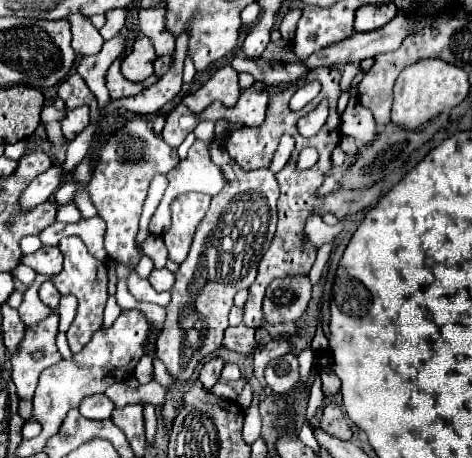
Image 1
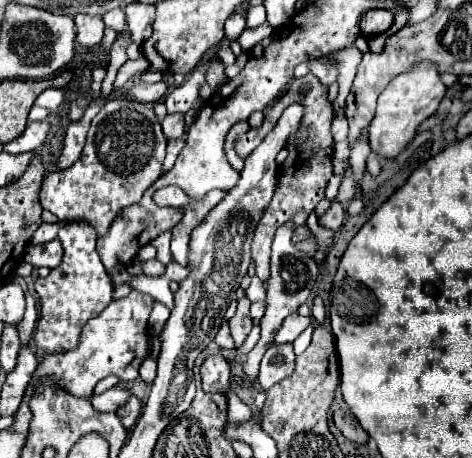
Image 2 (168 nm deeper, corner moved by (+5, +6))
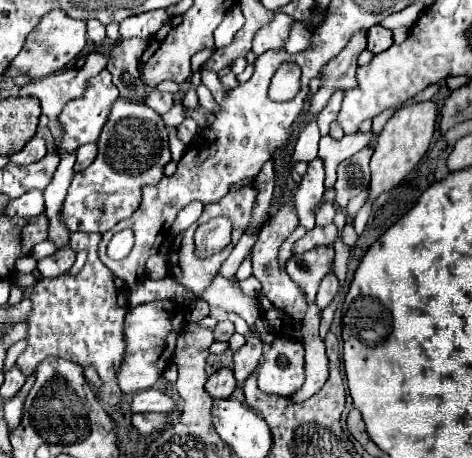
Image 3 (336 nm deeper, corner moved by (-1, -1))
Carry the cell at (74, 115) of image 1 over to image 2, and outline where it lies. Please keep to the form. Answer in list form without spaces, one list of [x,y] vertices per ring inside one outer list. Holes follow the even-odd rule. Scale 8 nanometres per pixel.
[[[138,82],[128,94],[130,94],[134,100],[138,100],[138,102],[158,102],[158,100],[164,98],[166,90],[168,90],[168,88],[166,88],[164,82],[154,84]]]

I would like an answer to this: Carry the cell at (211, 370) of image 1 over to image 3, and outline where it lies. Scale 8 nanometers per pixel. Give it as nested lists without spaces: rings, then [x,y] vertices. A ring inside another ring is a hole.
[[[218,369],[206,381],[206,393],[214,399],[228,399],[236,389],[236,379],[230,369]]]

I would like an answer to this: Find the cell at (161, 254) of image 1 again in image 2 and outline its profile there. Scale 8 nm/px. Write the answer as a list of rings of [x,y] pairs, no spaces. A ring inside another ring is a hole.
[[[170,230],[168,232],[162,232],[154,242],[152,242],[152,246],[156,246],[156,250],[158,250],[158,260],[162,262],[162,264],[168,264],[170,260],[172,260],[172,256],[170,256]]]

